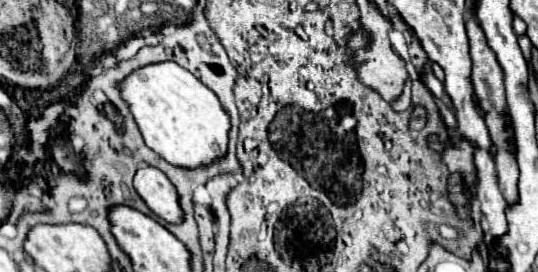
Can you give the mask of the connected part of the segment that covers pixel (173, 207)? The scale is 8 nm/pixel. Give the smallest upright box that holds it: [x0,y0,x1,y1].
[134,165,182,223]

